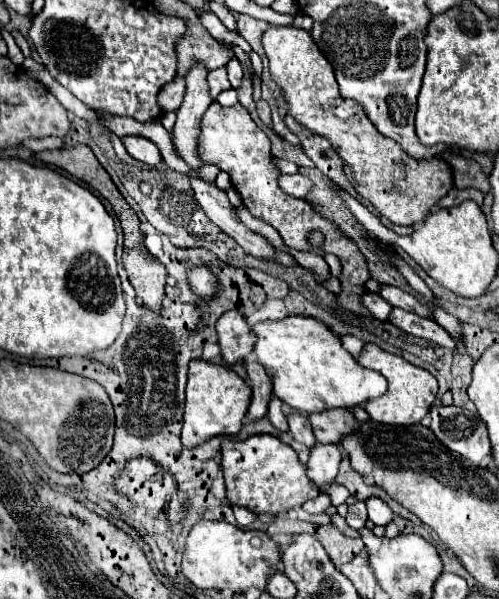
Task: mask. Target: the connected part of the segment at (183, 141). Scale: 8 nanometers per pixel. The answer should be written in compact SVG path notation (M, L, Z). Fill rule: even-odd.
M193 67L187 73L187 93L183 99L181 109L177 111L177 123L173 127L173 143L177 147L179 157L193 169L205 165L201 157L197 155L197 143L199 143L199 131L201 131L201 117L207 111L207 107L213 103L207 93L207 69L205 67Z

